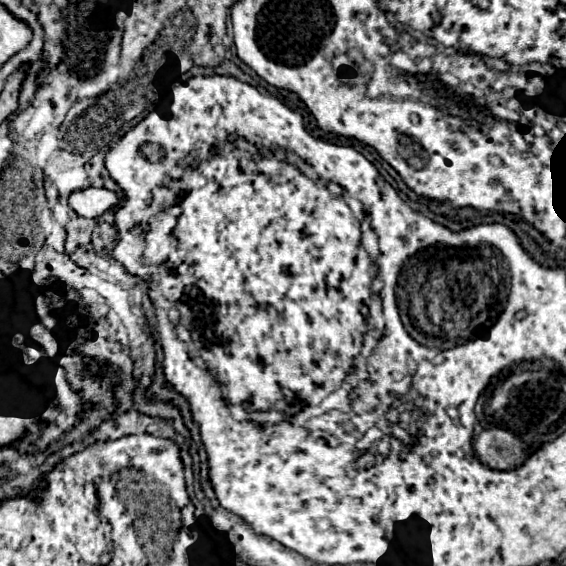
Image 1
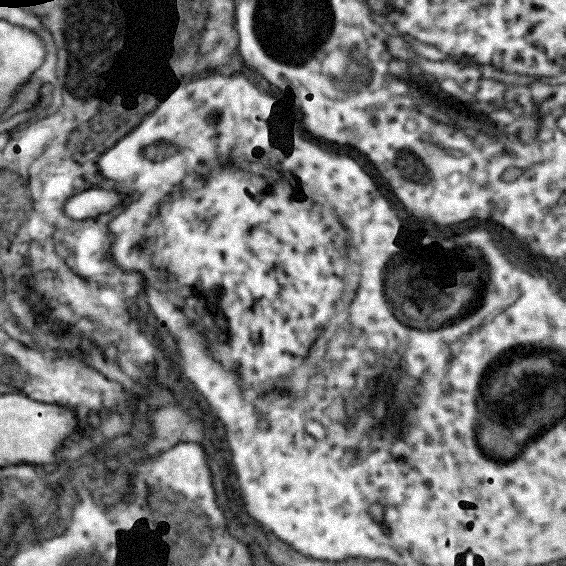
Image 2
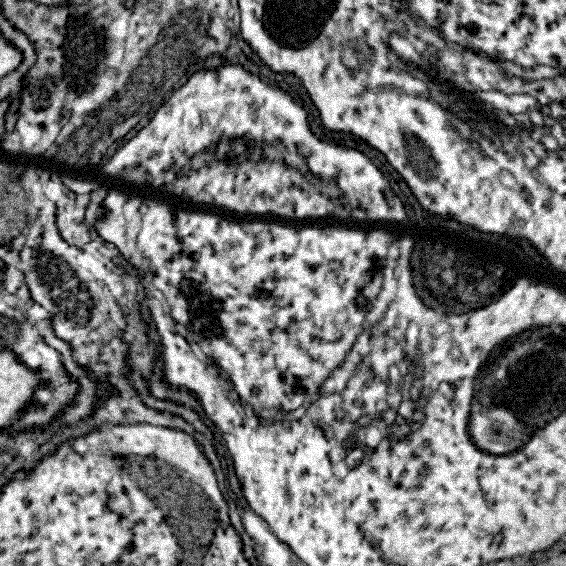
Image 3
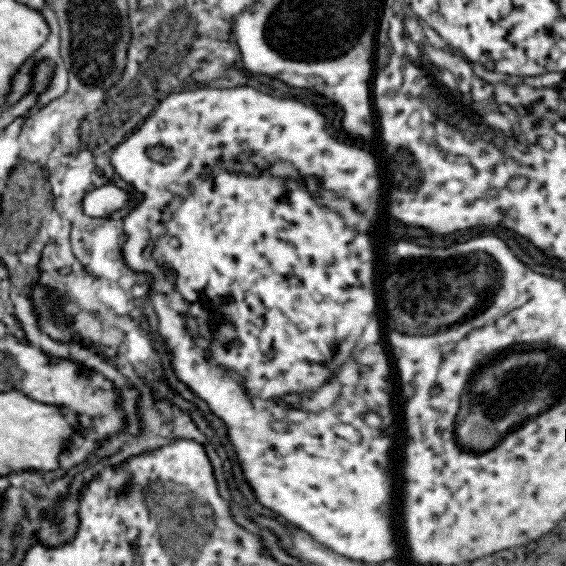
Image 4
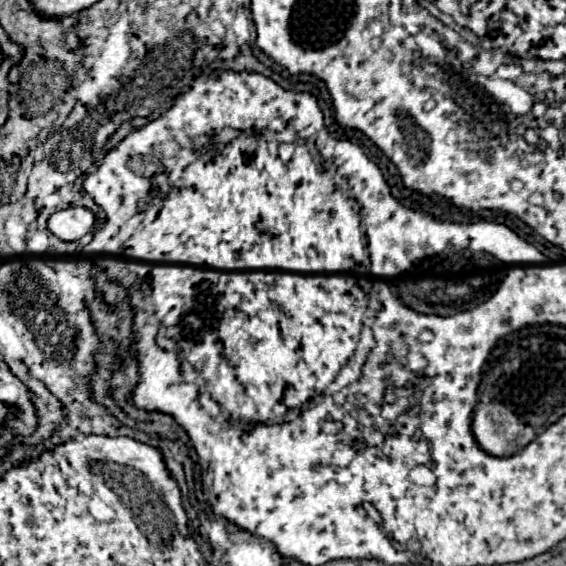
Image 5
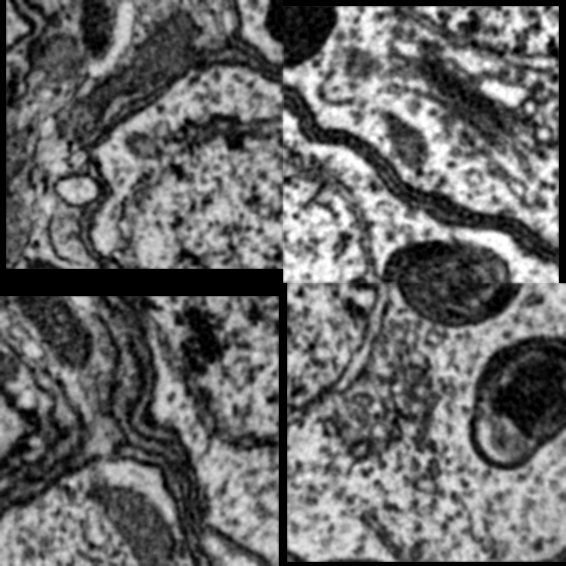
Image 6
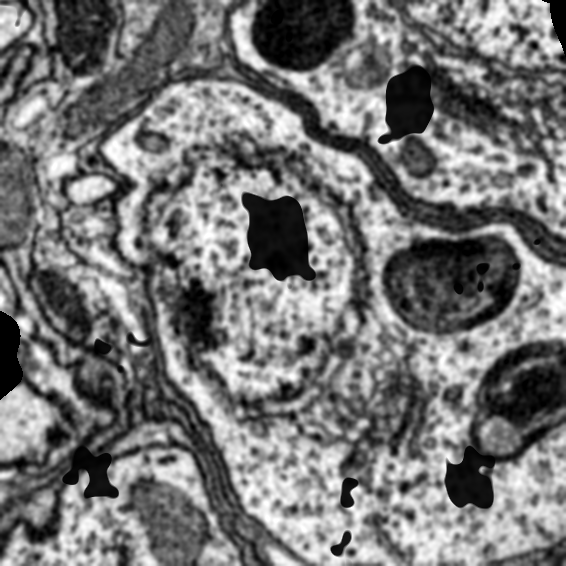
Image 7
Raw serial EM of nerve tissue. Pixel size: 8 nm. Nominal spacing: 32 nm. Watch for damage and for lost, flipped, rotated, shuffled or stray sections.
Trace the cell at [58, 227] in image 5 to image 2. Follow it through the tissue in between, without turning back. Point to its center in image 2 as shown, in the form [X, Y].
[89, 204]

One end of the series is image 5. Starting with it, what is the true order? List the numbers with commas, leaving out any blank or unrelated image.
5, 6, 3, 1, 7, 4, 2

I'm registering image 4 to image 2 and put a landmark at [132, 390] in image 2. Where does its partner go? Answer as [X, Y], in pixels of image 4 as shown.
[131, 390]

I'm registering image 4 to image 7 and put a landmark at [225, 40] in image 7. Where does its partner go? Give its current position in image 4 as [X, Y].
[232, 45]

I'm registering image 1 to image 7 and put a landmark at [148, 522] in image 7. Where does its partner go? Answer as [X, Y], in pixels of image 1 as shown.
[132, 511]

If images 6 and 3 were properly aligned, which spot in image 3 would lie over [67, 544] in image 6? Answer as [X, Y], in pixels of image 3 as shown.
[78, 509]

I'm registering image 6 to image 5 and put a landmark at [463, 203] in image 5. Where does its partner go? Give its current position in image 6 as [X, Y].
[467, 204]

